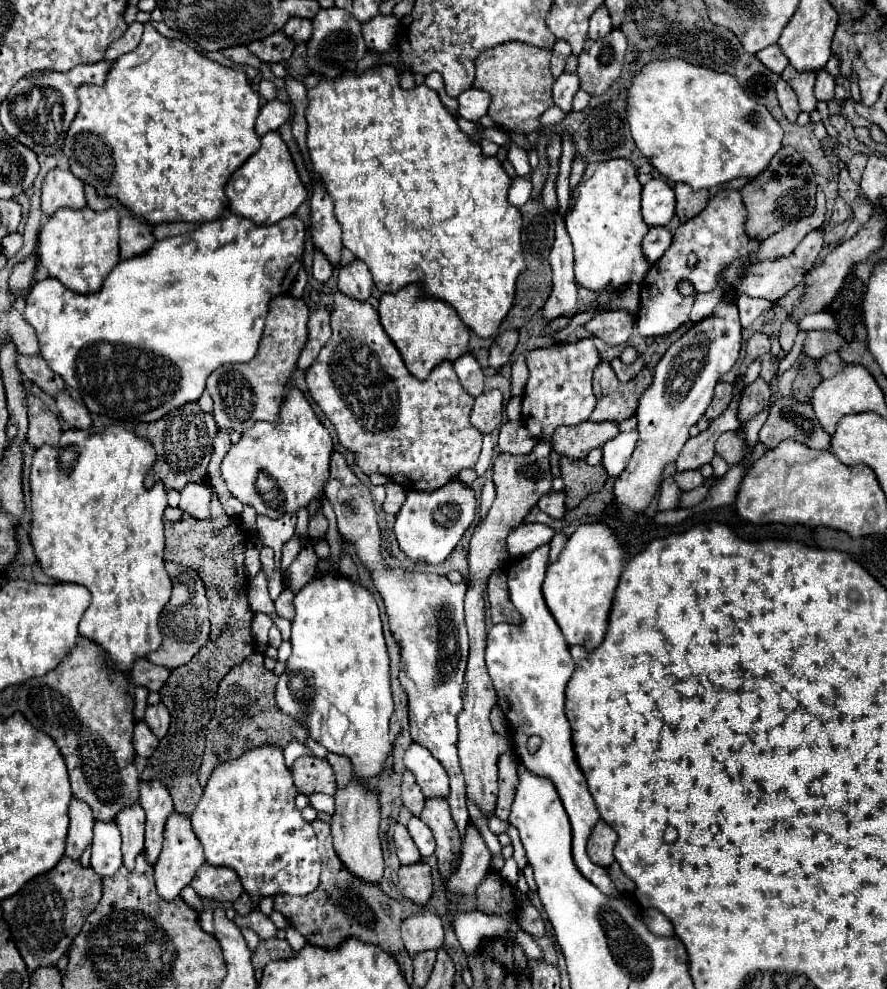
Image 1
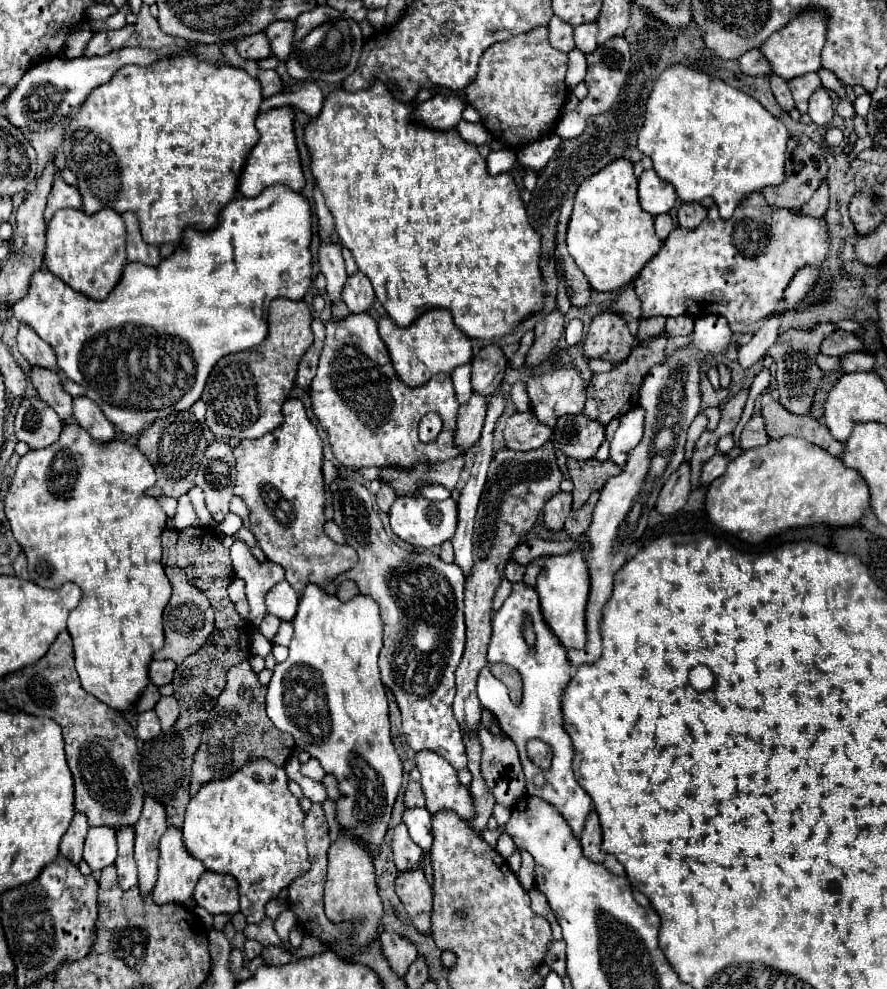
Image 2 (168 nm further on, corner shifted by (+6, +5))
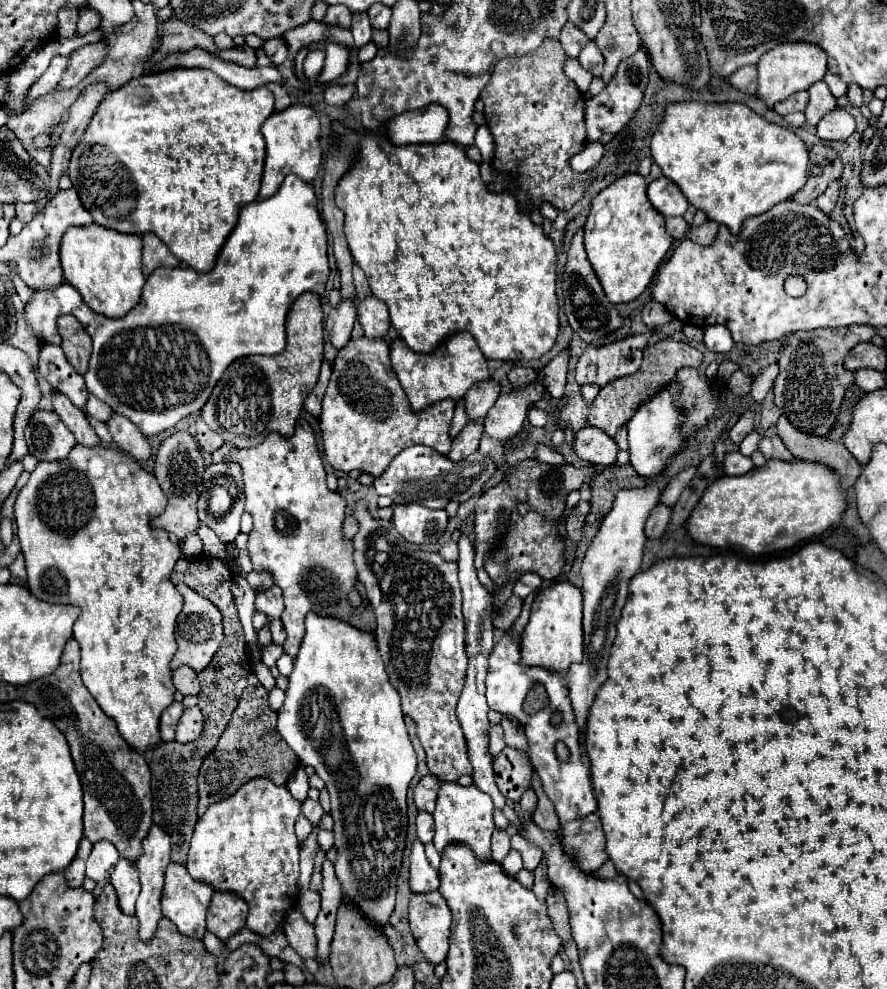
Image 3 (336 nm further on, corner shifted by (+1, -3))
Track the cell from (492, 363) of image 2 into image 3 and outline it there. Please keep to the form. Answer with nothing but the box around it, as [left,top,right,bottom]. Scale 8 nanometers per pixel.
[464,378,500,420]

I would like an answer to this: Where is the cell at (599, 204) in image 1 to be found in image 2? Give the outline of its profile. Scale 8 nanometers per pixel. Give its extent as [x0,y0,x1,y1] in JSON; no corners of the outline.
[567,158,663,292]

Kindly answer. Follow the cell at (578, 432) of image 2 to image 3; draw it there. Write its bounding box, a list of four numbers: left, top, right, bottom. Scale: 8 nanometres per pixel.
[572,426,618,466]

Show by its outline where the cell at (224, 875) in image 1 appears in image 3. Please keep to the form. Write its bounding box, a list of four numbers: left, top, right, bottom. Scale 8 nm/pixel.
[208,890,248,940]

